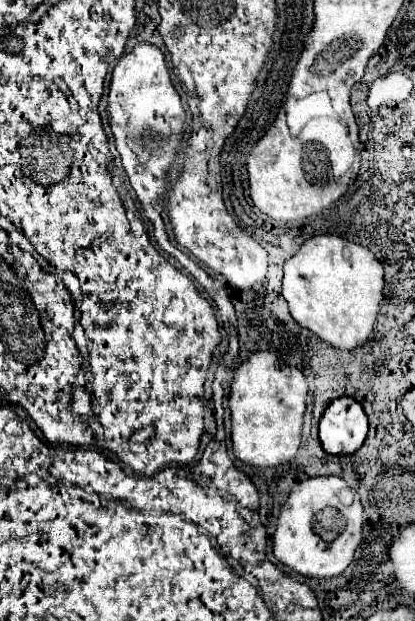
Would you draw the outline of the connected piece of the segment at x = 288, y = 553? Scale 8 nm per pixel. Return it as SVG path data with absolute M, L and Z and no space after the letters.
M312 477L308 481L296 483L288 501L282 507L278 517L276 531L272 535L274 541L274 555L280 563L288 565L300 575L306 577L338 577L346 571L346 567L354 559L354 551L360 547L364 535L364 507L360 503L358 493L342 479L342 477Z

